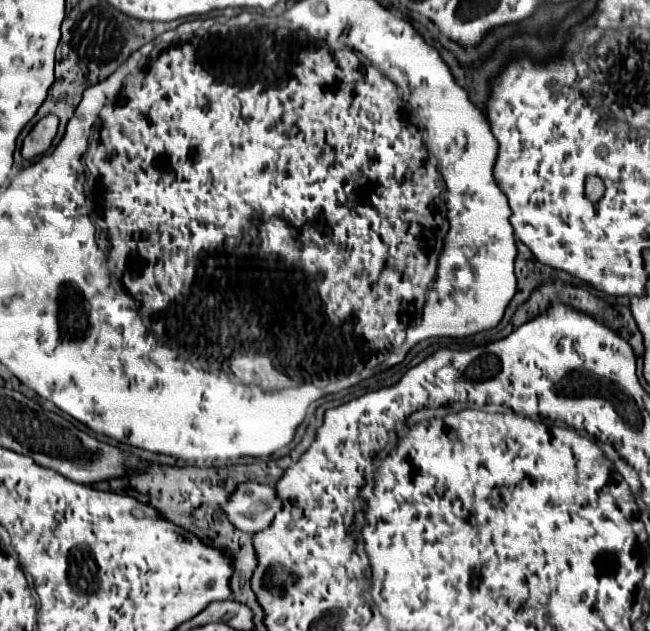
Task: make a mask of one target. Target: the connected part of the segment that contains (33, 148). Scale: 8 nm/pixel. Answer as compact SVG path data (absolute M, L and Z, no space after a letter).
M53 114L39 120L33 126L33 130L27 134L27 138L23 140L23 148L21 148L23 158L31 160L31 158L47 152L51 148L51 142L53 142L55 134L57 134L57 124L59 124L59 120Z

